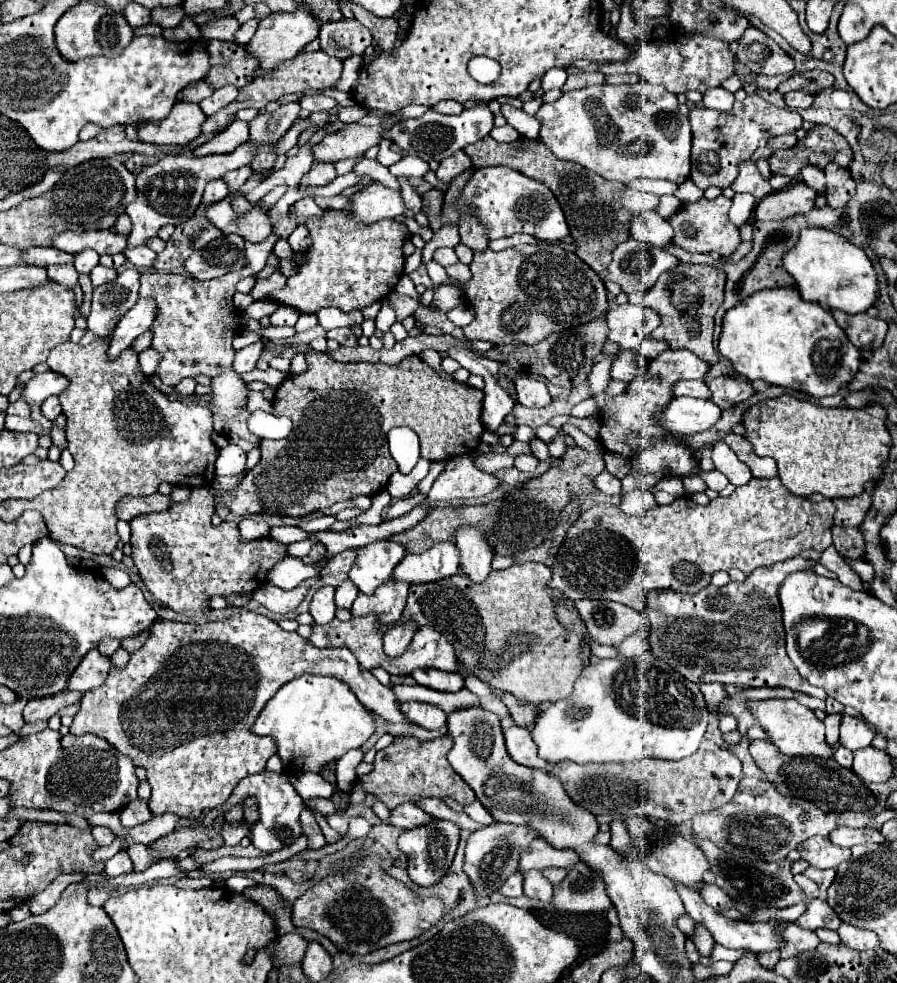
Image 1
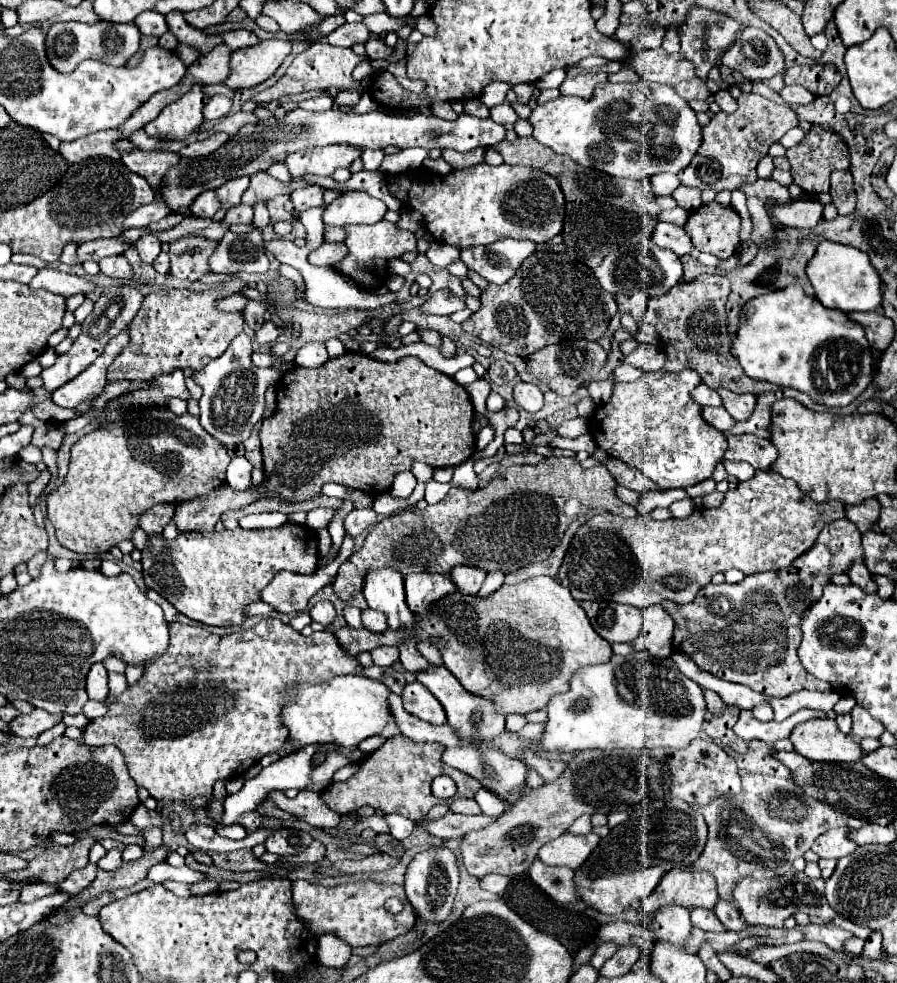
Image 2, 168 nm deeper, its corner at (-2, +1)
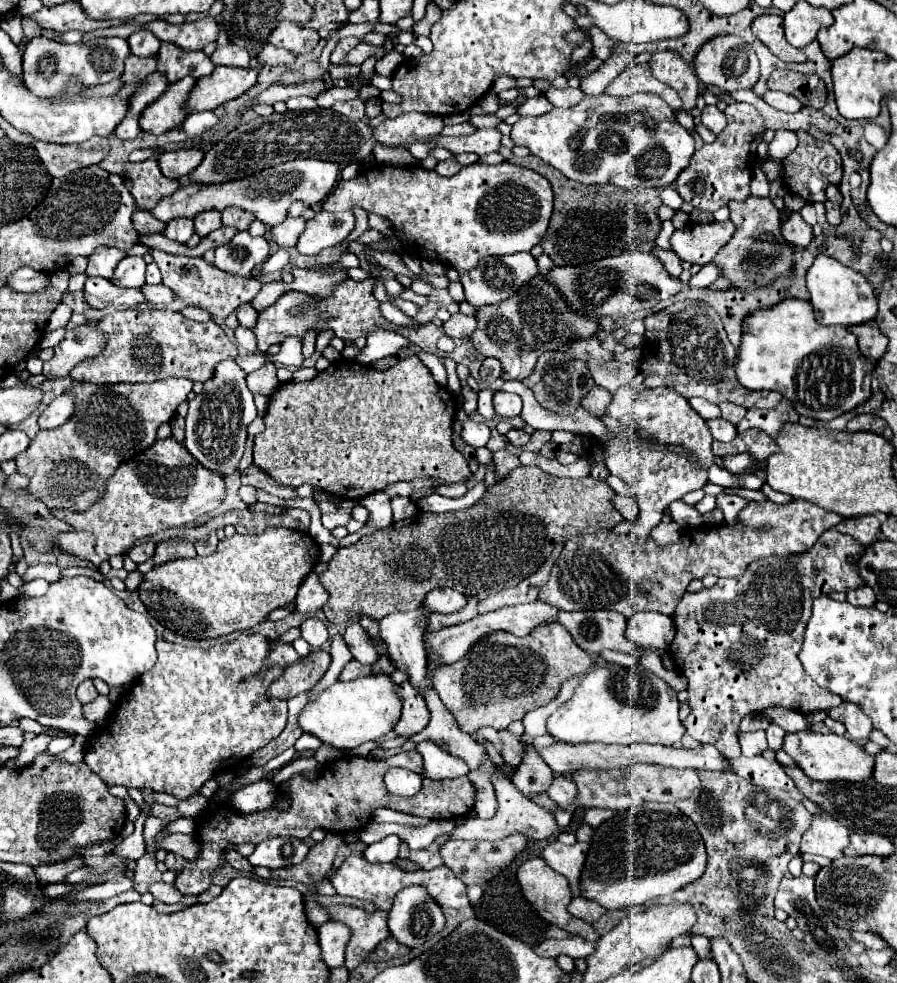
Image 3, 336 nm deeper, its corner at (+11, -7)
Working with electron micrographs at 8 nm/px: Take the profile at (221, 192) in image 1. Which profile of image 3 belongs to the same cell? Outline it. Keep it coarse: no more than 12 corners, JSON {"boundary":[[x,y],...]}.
{"boundary":[[190,218],[170,220],[164,236],[186,244],[194,234]]}

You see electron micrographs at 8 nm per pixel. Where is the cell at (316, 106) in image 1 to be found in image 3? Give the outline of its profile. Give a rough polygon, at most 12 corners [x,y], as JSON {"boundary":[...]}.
{"boundary":[[306,96],[288,98],[288,110],[312,110],[316,108],[314,98]]}

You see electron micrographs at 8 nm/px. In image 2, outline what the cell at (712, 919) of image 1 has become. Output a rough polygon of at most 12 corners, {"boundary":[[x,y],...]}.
{"boundary":[[691,910],[691,922],[705,932],[721,932],[713,910]]}

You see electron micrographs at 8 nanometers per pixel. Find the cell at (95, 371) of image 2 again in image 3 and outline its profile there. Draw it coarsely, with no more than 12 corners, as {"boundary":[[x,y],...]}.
{"boundary":[[64,392],[40,414],[42,430],[58,428],[74,414],[74,396]]}

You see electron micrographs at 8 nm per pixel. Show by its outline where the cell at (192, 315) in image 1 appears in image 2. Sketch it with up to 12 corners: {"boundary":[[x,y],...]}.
{"boundary":[[155,286],[107,380],[201,370],[243,330],[243,292]]}

